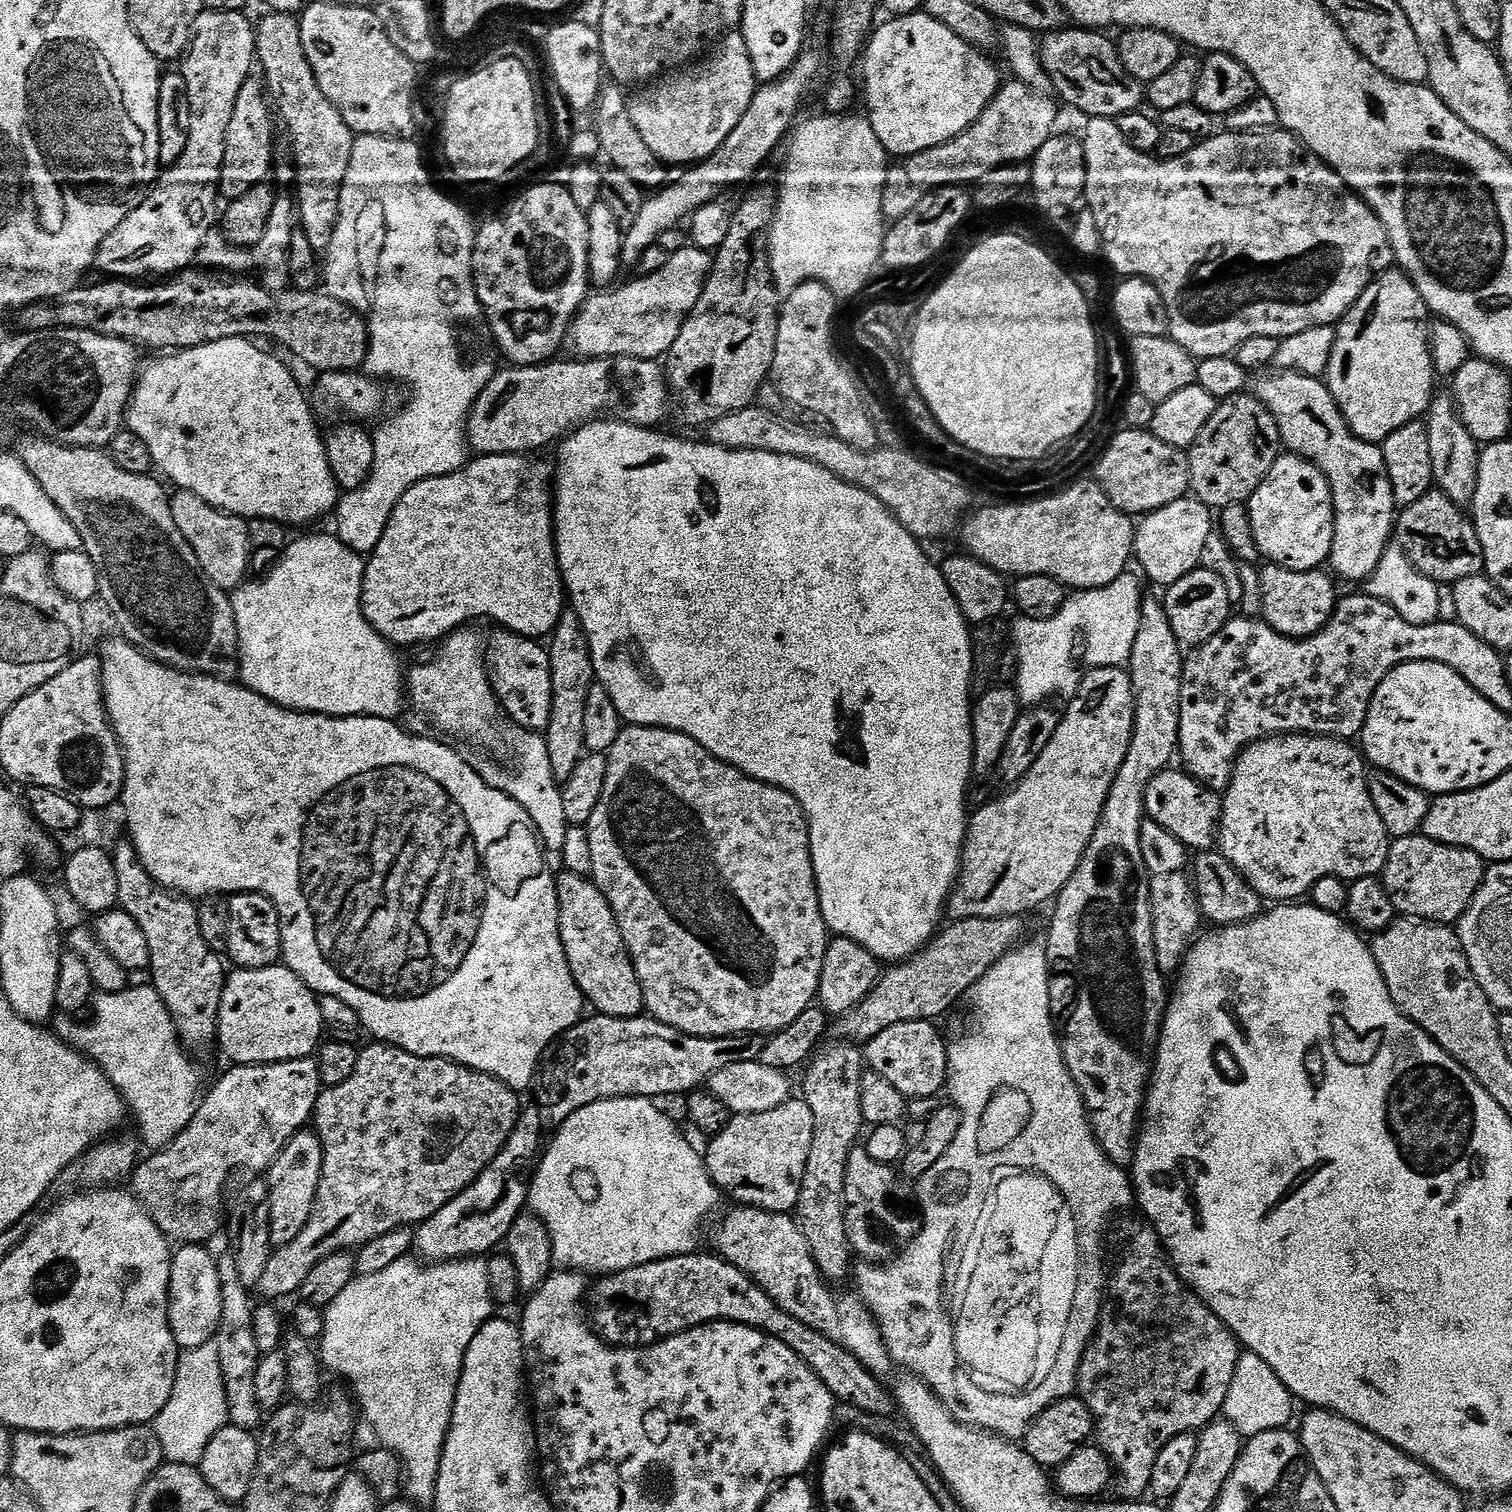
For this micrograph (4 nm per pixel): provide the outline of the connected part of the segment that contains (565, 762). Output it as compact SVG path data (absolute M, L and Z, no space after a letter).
M565 611L556 623L556 631L550 637L548 657L552 663L552 714L546 729L546 739L550 750L550 766L557 781L563 782L574 774L578 762L586 755L586 698L590 698L592 685L597 683L588 635L575 611Z

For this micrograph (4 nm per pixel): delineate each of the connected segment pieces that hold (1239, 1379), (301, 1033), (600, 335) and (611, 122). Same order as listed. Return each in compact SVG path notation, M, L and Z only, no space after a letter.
M1241 1351L1222 1409L1223 1419L1230 1421L1240 1431L1241 1437L1249 1438L1262 1434L1263 1431L1287 1429L1291 1425L1292 1404L1294 1405L1294 1397L1280 1381L1278 1374L1274 1374L1274 1370L1270 1370L1270 1366L1266 1366L1258 1354Z
M273 966L271 968L241 968L233 971L225 979L224 993L222 994L222 1002L220 1003L220 1017L216 1023L216 1040L220 1048L226 1055L232 1059L231 1063L236 1066L245 1064L281 1064L287 1060L306 1060L309 1059L321 1047L322 1039L320 1035L326 1032L326 1025L322 1018L322 1010L317 993L310 991L306 986L306 982L302 982L302 978L298 978L298 974L294 974L287 966Z
M687 246L688 248L680 248L677 252L673 251L669 255L666 266L662 266L662 270L657 272L649 272L641 275L641 280L632 280L629 284L621 286L617 292L614 290L601 291L601 296L596 294L589 295L588 299L585 300L583 307L580 312L576 315L576 319L572 321L572 327L570 329L570 344L573 344L577 348L579 355L584 358L603 358L605 356L633 356L634 358L642 358L643 360L660 360L666 353L672 349L674 342L678 338L678 334L682 330L685 320L687 320L689 314L696 308L698 298L704 293L704 284L708 280L708 275L712 272L712 261L714 259L711 251L698 248L695 246Z
M614 82L607 83L601 89L601 96L596 107L598 114L597 136L600 140L603 155L608 156L617 171L630 174L631 178L638 182L641 188L646 190L658 190L665 187L670 180L667 165L650 150L649 143L642 138L641 131L633 122L633 116L629 110L629 99L624 94L625 89Z

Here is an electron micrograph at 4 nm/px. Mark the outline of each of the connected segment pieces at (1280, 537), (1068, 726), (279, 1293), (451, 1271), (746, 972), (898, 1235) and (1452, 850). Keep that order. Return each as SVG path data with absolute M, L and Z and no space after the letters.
M1281 454L1246 507L1250 526L1254 526L1254 542L1258 542L1267 563L1295 572L1314 572L1331 557L1336 511L1328 479L1316 464L1300 456Z
M1123 667L1119 668L1090 668L1084 673L1084 680L1076 695L1071 697L1068 713L1065 711L1060 718L1058 730L1054 730L1054 738L1050 738L1050 746L1042 750L1042 754L1032 763L1030 774L1022 778L1022 782L1011 789L1001 800L992 800L985 808L980 808L971 813L968 821L968 839L964 843L964 858L960 866L959 881L946 905L946 912L953 921L969 920L970 918L998 918L999 916L1023 917L1023 912L1032 912L1044 903L1055 901L1060 892L1070 882L1074 870L1082 862L1086 850L1094 838L1094 832L1102 818L1106 800L1114 786L1118 770L1122 770L1122 762L1126 758L1126 750L1130 750L1132 731L1136 721L1136 692L1132 689L1132 677Z
M372 1042L369 1045L368 1049L365 1047L361 1051L358 1066L354 1066L354 1074L351 1078L342 1082L342 1086L337 1088L324 1088L320 1097L316 1099L314 1131L322 1142L324 1157L322 1158L322 1178L318 1182L314 1210L310 1214L310 1222L306 1222L306 1230L302 1230L302 1234L298 1234L298 1238L294 1238L294 1242L275 1249L270 1262L266 1262L266 1274L262 1274L262 1282L258 1282L255 1289L259 1295L264 1295L265 1301L277 1302L276 1300L282 1299L283 1296L295 1297L306 1281L306 1274L310 1274L313 1266L322 1262L327 1256L349 1250L359 1250L372 1239L389 1234L395 1228L418 1226L422 1221L438 1214L438 1210L442 1210L442 1206L446 1206L458 1194L462 1194L462 1190L471 1186L484 1173L486 1166L490 1166L490 1162L494 1162L494 1158L506 1146L510 1134L520 1120L522 1103L520 1104L519 1098L516 1097L519 1095L508 1085L503 1084L497 1076L479 1072L476 1068L468 1068L465 1064L457 1064L455 1060L446 1060L442 1056L415 1056L392 1044L379 1042Z
M405 1258L394 1262L392 1266L387 1266L386 1270L378 1273L357 1275L355 1280L349 1282L345 1290L338 1298L334 1298L324 1313L324 1332L318 1341L318 1355L320 1363L329 1373L341 1376L350 1389L354 1397L354 1403L359 1415L366 1423L372 1427L372 1432L377 1436L379 1443L388 1448L399 1458L404 1465L404 1475L406 1477L406 1496L411 1503L417 1506L423 1504L431 1505L436 1499L436 1483L440 1473L440 1463L444 1453L444 1443L448 1437L448 1427L452 1421L452 1411L454 1410L454 1398L458 1394L458 1382L462 1375L462 1366L466 1358L466 1350L470 1350L470 1342L474 1342L474 1334L482 1330L485 1322L493 1319L494 1301L490 1290L490 1278L488 1277L488 1262L484 1258L469 1258L466 1260L450 1260L447 1262L424 1262L421 1263L416 1258Z
M634 724L621 727L618 742L606 754L608 773L602 798L586 827L594 857L591 879L610 902L622 938L632 957L632 965L644 991L644 1007L653 1020L660 1020L691 1036L743 1036L781 1032L802 1010L813 1007L820 994L820 979L830 943L830 933L822 918L820 895L812 865L808 818L789 792L764 784L719 760L694 738L664 728Z
M857 1146L850 1154L850 1162L846 1166L846 1190L844 1191L844 1217L846 1218L846 1230L848 1241L852 1243L852 1251L864 1262L887 1262L895 1259L904 1251L909 1243L920 1232L921 1217L917 1209L908 1205L909 1185L898 1175L897 1169L890 1164L874 1162L872 1152L867 1147Z
M1398 836L1389 843L1388 861L1382 873L1386 886L1386 894L1390 894L1390 902L1397 913L1404 918L1427 920L1434 924L1455 925L1466 909L1472 905L1476 891L1484 882L1486 862L1474 850L1466 850L1458 846L1446 846L1442 842L1434 842L1429 836Z

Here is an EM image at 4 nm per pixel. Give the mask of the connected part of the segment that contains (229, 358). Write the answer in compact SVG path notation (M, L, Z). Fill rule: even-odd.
M226 338L218 342L210 342L193 348L182 348L171 354L164 354L161 360L156 360L148 369L139 373L136 387L132 390L132 401L128 404L126 424L138 435L152 455L153 465L162 471L176 484L177 489L193 493L207 502L210 506L228 513L230 516L240 516L244 520L276 520L279 524L308 524L319 516L324 516L335 509L341 495L341 489L336 483L334 474L330 470L328 455L324 449L325 437L320 436L316 429L318 423L313 409L310 407L309 397L300 389L298 381L292 377L292 372L276 356L255 348L253 341L248 338Z

